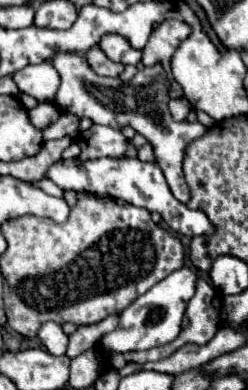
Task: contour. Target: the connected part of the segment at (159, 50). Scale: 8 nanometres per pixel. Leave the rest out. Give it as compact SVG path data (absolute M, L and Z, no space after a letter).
M166 20L152 32L148 44L144 46L142 64L152 66L152 64L160 62L168 70L170 56L190 36L190 32L192 32L192 28L188 24L184 24L182 20Z

